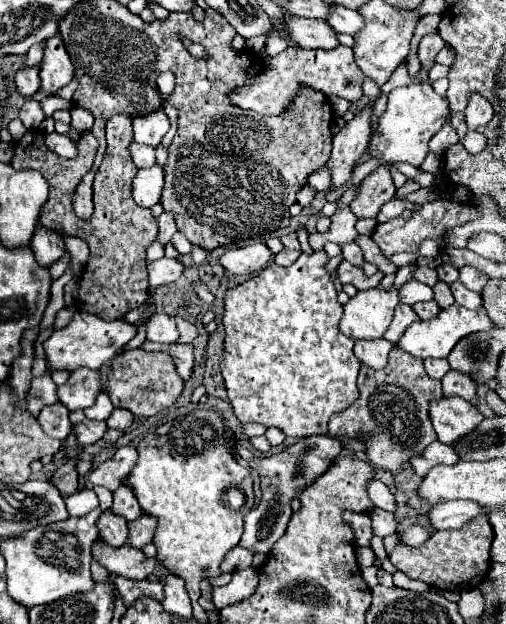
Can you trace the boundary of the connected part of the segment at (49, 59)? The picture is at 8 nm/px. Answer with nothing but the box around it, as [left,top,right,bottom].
[39,35,73,95]

